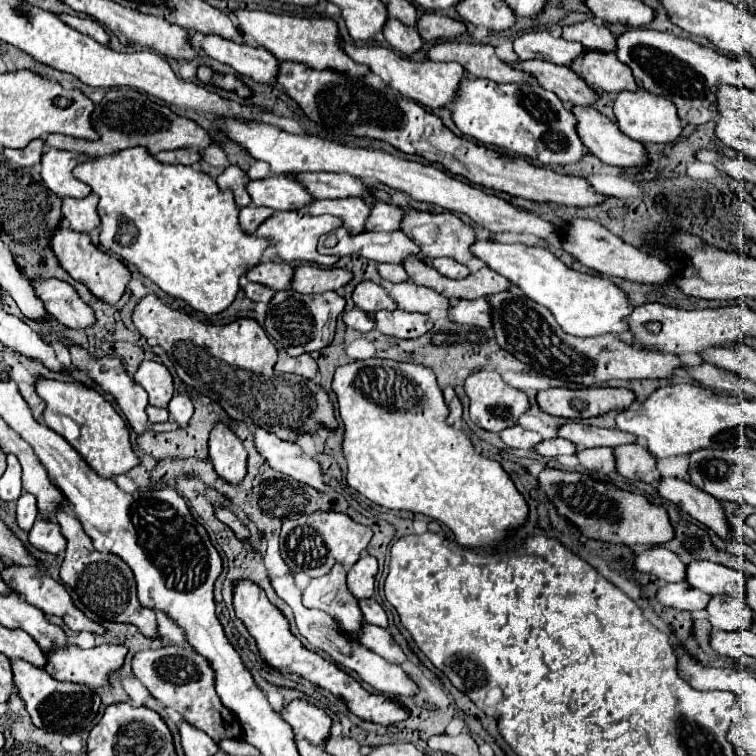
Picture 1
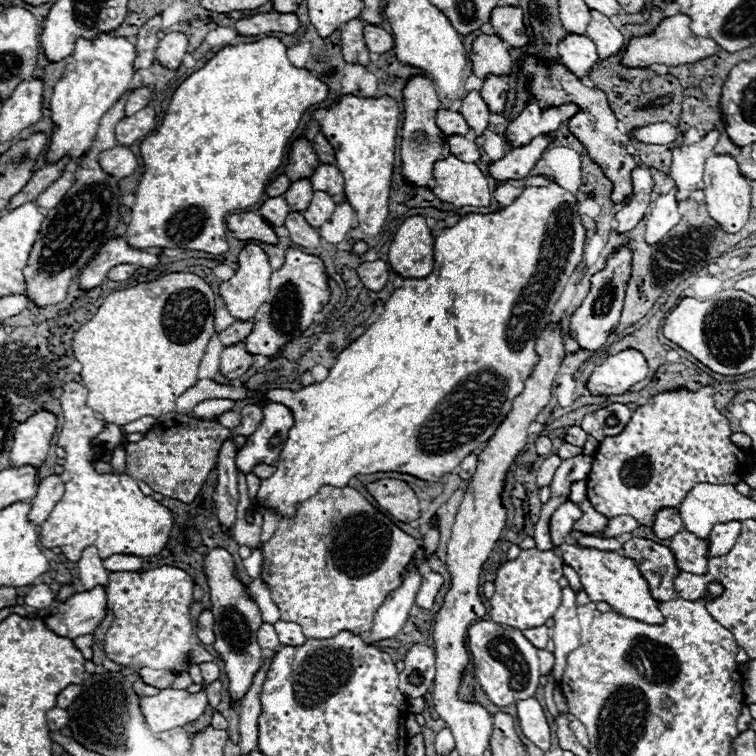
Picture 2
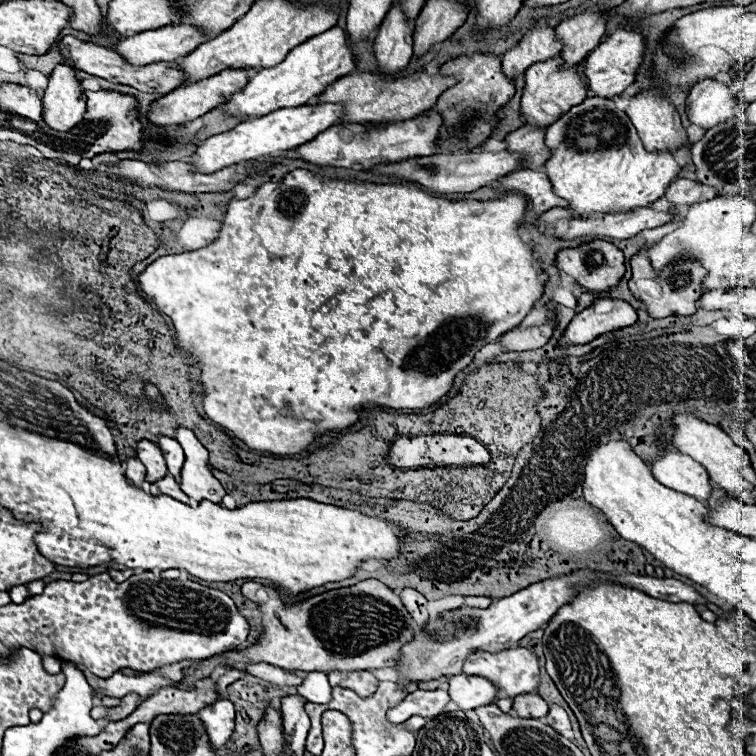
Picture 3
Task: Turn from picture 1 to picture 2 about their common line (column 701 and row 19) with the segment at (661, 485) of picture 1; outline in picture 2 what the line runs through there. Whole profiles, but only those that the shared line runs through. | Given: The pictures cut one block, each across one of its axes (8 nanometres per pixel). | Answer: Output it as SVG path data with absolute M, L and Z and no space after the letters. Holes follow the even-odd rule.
M496 6L490 14L490 24L494 32L510 46L520 48L528 44L526 28L522 22L522 8L518 6Z

